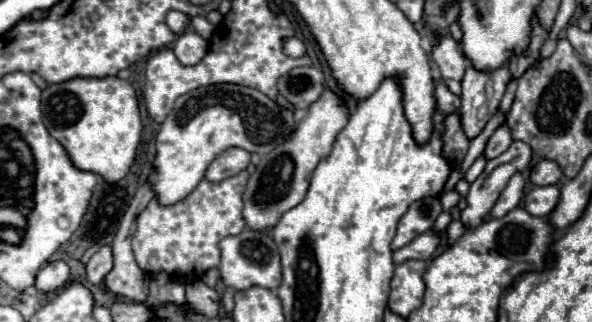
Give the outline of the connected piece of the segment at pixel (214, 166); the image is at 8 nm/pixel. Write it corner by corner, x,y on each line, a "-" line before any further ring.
228,148
220,156
216,156
214,162
208,166
206,180
218,184
218,182
246,170
248,164
250,164
250,152
246,152
242,148

